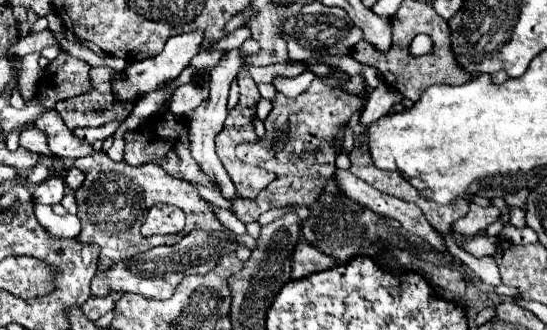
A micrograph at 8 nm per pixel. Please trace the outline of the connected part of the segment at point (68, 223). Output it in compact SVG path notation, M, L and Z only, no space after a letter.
M34 205L34 213L40 221L42 227L46 227L50 237L58 237L58 239L72 239L80 233L80 219L76 215L64 215L58 217L48 205Z

